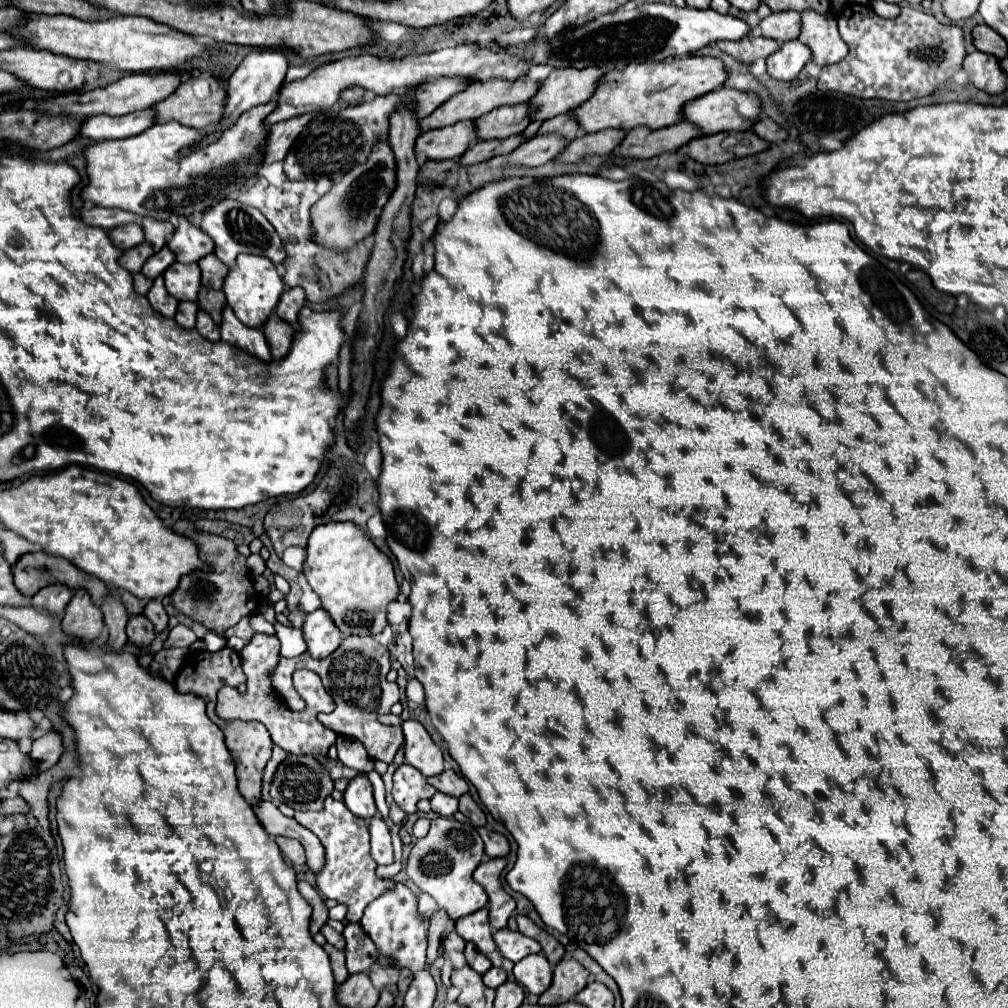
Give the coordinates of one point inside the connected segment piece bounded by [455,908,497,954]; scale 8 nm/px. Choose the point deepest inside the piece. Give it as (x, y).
(475, 928)

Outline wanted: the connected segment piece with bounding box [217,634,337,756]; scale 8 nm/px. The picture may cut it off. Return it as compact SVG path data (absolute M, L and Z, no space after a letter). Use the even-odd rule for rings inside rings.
M255 634L251 642L241 650L241 662L243 662L243 672L247 676L247 694L239 696L237 690L233 688L221 688L219 698L217 698L217 716L225 720L257 720L263 722L265 728L271 734L271 740L287 750L289 754L327 754L329 746L335 744L337 734L315 718L315 714L309 712L291 712L285 708L285 704L279 700L279 696L271 690L269 682L269 672L273 664L277 664L279 656L279 640L277 636L269 634Z

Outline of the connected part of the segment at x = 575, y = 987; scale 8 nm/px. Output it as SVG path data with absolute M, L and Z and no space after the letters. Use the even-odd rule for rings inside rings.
M573 958L561 960L553 970L551 988L539 996L539 1004L555 1006L555 1004L565 1004L573 1000L575 994L581 992L581 988L585 988L587 976L589 972L577 960Z

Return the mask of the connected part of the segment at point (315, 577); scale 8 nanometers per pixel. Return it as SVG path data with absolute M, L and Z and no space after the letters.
M329 522L317 526L309 536L303 574L319 594L323 610L329 612L345 636L373 636L387 626L387 606L399 594L393 564L357 524Z

